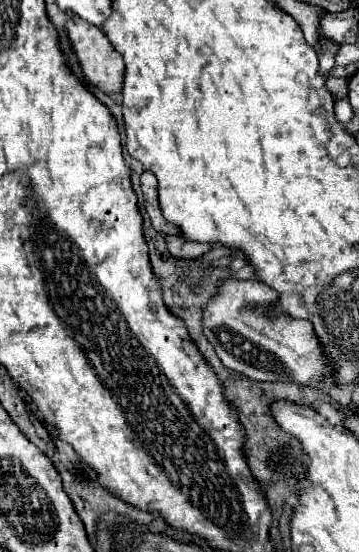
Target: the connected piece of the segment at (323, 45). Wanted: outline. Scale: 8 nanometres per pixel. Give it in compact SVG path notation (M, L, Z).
M319 35L319 41L315 45L315 53L319 57L321 73L327 73L327 71L331 71L335 67L335 55L337 55L337 51L339 51L339 43L335 43L329 37Z

